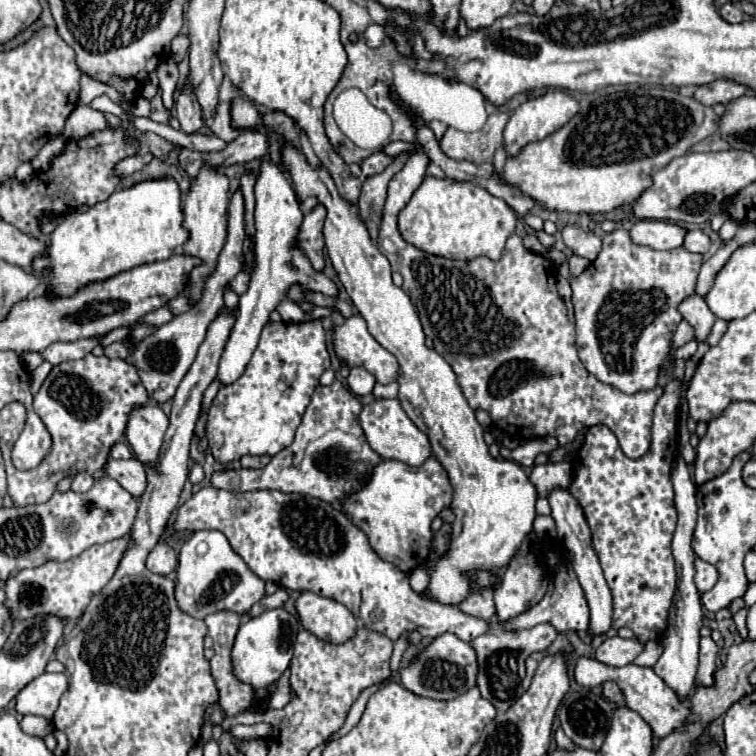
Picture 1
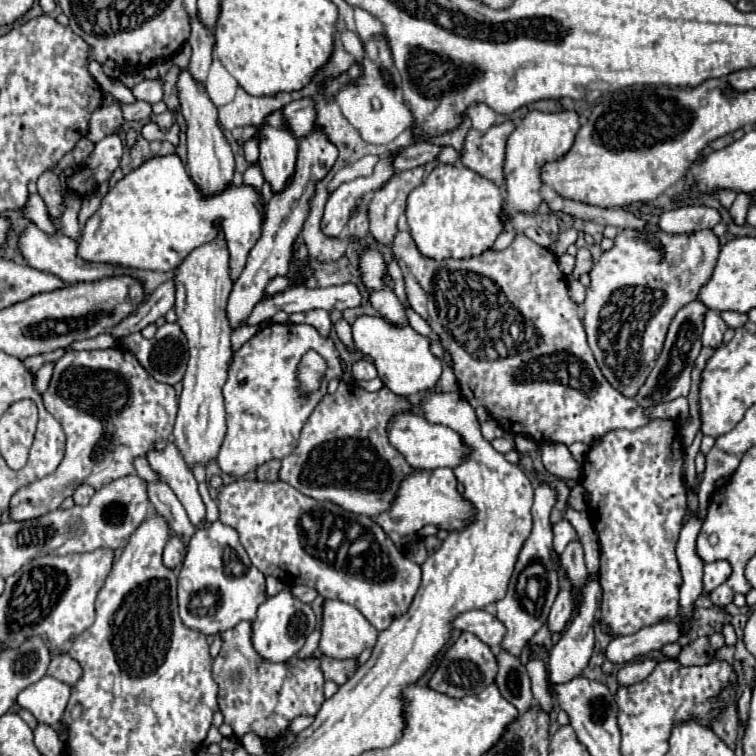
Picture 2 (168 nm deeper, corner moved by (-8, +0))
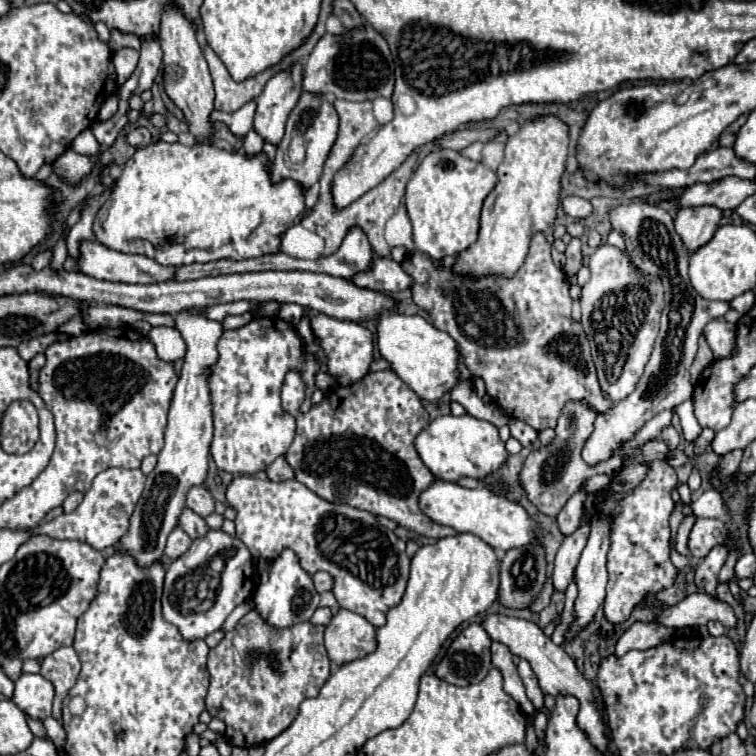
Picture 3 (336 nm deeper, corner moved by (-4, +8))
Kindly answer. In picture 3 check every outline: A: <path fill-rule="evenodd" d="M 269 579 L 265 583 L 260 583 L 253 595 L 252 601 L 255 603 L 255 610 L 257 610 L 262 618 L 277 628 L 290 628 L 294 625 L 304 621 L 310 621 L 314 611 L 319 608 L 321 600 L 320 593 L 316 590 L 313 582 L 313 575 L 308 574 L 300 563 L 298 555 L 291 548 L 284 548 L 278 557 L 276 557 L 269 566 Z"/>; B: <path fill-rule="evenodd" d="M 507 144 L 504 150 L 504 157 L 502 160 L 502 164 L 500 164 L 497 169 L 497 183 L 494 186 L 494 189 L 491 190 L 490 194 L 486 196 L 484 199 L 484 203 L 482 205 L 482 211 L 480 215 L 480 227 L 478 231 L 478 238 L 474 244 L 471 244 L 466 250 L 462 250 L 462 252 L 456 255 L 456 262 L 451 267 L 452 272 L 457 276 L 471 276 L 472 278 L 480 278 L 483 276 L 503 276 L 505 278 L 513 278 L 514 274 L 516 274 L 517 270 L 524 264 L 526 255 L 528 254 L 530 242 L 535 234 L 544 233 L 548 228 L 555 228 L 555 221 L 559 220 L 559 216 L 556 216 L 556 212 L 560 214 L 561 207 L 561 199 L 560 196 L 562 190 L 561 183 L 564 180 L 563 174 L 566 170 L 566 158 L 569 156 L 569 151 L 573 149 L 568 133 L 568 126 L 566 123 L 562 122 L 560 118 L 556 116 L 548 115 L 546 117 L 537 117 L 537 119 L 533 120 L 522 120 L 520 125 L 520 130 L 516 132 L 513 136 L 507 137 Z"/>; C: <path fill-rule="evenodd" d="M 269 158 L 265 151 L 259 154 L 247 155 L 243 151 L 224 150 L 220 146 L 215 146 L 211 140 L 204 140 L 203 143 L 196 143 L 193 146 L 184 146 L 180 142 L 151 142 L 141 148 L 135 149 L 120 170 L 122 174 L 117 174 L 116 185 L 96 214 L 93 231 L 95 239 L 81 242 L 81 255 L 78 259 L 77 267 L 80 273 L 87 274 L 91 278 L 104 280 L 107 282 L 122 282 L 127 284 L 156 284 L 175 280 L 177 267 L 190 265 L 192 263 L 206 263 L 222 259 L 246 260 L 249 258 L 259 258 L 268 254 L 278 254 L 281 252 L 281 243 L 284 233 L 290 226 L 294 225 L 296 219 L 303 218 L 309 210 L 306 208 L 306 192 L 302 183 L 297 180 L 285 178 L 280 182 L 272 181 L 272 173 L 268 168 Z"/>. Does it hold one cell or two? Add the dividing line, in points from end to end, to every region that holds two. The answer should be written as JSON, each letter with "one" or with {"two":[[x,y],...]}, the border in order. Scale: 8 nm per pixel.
{"A":"one","B":"one","C":{"two":[[95,240],[124,253],[140,253],[164,265],[177,266]]}}

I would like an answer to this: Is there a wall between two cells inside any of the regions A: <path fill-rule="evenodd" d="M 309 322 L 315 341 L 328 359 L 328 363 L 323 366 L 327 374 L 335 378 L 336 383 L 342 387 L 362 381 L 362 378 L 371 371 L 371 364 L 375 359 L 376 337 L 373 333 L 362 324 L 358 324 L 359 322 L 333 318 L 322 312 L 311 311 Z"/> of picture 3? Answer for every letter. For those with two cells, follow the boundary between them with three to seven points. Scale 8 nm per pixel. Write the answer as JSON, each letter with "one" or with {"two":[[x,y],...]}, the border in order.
{"A":"one"}

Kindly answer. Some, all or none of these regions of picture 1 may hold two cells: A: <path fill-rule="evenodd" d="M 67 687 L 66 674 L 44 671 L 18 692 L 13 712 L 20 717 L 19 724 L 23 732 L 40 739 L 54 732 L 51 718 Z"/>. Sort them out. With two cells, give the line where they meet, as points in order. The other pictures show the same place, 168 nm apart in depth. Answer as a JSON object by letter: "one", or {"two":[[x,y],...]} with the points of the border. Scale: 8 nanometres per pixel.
{"A":{"two":[[20,717],[31,713],[50,719]]}}

